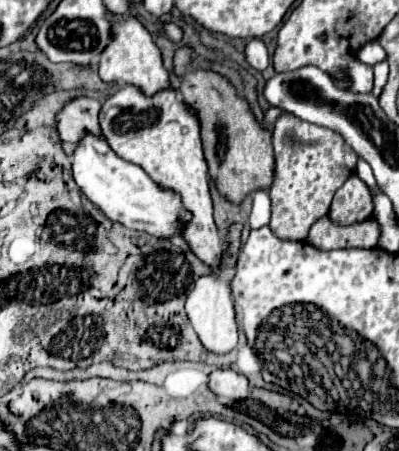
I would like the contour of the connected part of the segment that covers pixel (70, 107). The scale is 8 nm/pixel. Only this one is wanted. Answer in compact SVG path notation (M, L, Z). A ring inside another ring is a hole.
M85 95L67 101L57 113L57 133L61 141L77 143L83 135L83 129L101 137L101 129L97 121L99 109L101 109L101 103Z

